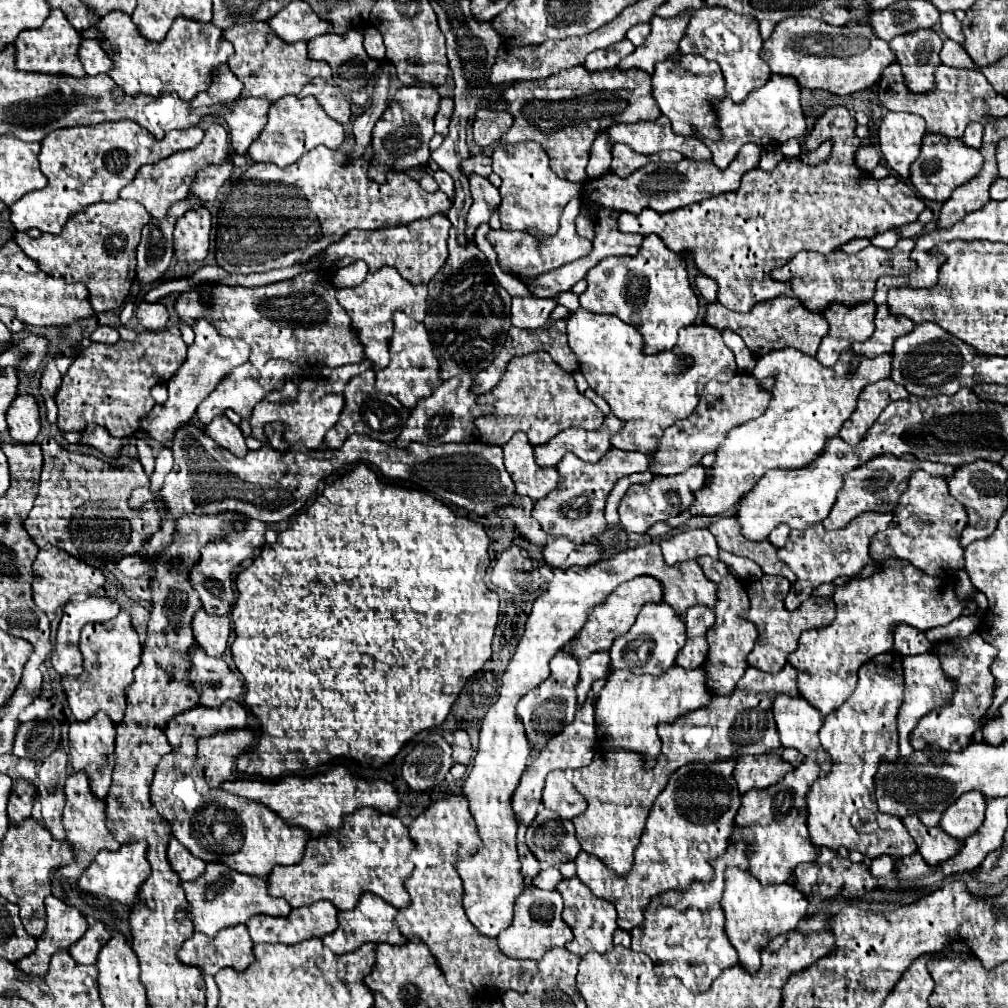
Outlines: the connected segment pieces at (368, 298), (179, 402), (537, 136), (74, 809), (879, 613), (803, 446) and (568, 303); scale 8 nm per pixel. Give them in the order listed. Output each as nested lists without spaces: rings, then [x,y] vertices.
[[[383,266],[379,272],[367,274],[365,282],[353,288],[337,288],[337,302],[345,308],[351,318],[351,328],[365,348],[365,358],[373,362],[373,370],[385,368],[389,364],[389,334],[393,332],[393,312],[401,310],[413,320],[425,318],[427,308],[427,286],[411,284],[397,274],[397,270]]]
[[[195,322],[193,326],[195,332],[195,342],[189,346],[187,352],[187,360],[185,364],[177,370],[177,374],[167,382],[167,390],[169,390],[169,398],[165,404],[155,404],[151,412],[147,412],[141,420],[139,420],[139,428],[155,442],[159,442],[161,446],[165,446],[167,442],[173,440],[175,432],[189,424],[195,416],[195,410],[199,406],[199,402],[203,398],[207,398],[215,386],[237,366],[245,364],[249,360],[249,346],[245,346],[245,342],[237,340],[237,338],[221,338],[217,334],[217,330],[213,330],[211,322]]]
[[[573,66],[573,70],[561,70],[561,74],[539,82],[513,82],[501,92],[501,98],[503,102],[495,102],[491,108],[507,110],[515,118],[501,141],[504,144],[523,140],[539,142],[551,160],[551,170],[569,182],[587,180],[585,166],[589,162],[589,150],[601,130],[617,122],[653,120],[661,114],[649,94],[649,74],[641,74],[641,70],[621,72],[615,68],[589,74],[583,66]]]
[[[71,774],[65,782],[65,796],[67,796],[67,804],[63,810],[63,826],[67,832],[67,842],[73,846],[73,864],[61,868],[61,874],[65,878],[77,878],[81,876],[89,864],[93,862],[93,858],[97,856],[97,852],[101,850],[117,850],[121,844],[109,834],[107,826],[105,826],[105,804],[101,800],[97,800],[91,790],[89,790],[89,778],[85,778],[85,774]]]
[[[885,560],[885,570],[873,574],[871,578],[855,578],[845,586],[837,586],[835,594],[833,594],[833,602],[837,606],[837,616],[835,620],[825,626],[825,628],[813,628],[807,630],[805,634],[801,634],[799,638],[799,646],[793,654],[789,654],[787,662],[797,670],[797,688],[799,694],[813,706],[817,708],[823,716],[835,712],[845,698],[849,698],[849,694],[855,690],[857,686],[857,670],[869,662],[871,658],[875,658],[877,654],[889,652],[891,650],[891,624],[909,624],[921,632],[927,632],[931,628],[937,626],[945,626],[951,620],[959,618],[961,612],[965,610],[965,606],[969,602],[961,602],[961,600],[947,600],[945,596],[945,584],[939,578],[921,574],[915,566],[903,562],[903,560]]]
[[[795,348],[773,350],[757,360],[753,368],[755,378],[773,376],[775,384],[771,388],[771,400],[767,410],[753,422],[729,430],[725,440],[715,452],[715,462],[711,466],[709,480],[701,490],[695,492],[695,502],[677,518],[665,520],[673,530],[685,528],[693,516],[717,516],[727,514],[737,506],[737,502],[759,482],[759,478],[771,468],[801,468],[821,450],[829,438],[839,436],[843,422],[853,414],[857,396],[865,384],[889,378],[889,358],[891,354],[877,356],[873,360],[863,358],[857,378],[849,378],[849,360],[839,362],[831,368],[821,366],[813,356],[807,356]]]
[[[561,292],[555,300],[557,300],[559,304],[563,304],[563,306],[569,310],[569,314],[573,314],[573,312],[579,308],[579,304],[577,304],[577,296],[575,296],[573,292]]]

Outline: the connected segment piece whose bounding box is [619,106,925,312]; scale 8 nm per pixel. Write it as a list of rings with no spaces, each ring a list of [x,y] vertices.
[[[829,106],[819,112],[813,130],[801,142],[805,150],[817,150],[819,144],[827,140],[833,142],[833,150],[825,162],[811,166],[805,164],[801,156],[783,158],[783,162],[779,162],[771,172],[765,172],[761,168],[749,170],[743,176],[739,190],[733,194],[719,194],[717,198],[689,204],[681,210],[671,210],[665,214],[659,214],[651,208],[643,208],[639,216],[621,214],[619,230],[635,234],[639,232],[643,236],[657,234],[671,252],[693,256],[699,272],[719,284],[719,302],[733,312],[749,312],[749,308],[757,302],[789,294],[789,286],[773,282],[769,278],[769,270],[787,264],[797,252],[813,250],[819,254],[829,254],[853,238],[873,238],[875,234],[887,232],[895,226],[915,222],[925,210],[925,202],[919,200],[911,186],[901,182],[897,176],[875,180],[871,174],[855,166],[855,152],[861,144],[861,140],[855,136],[855,126],[857,122],[845,106]]]

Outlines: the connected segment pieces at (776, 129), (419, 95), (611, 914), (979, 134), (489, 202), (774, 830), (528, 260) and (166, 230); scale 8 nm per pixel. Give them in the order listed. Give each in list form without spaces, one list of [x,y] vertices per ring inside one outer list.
[[[773,74],[771,80],[763,88],[751,92],[739,104],[733,102],[729,96],[709,98],[709,104],[717,116],[717,126],[719,126],[721,138],[719,140],[707,140],[701,136],[697,136],[697,138],[701,142],[705,142],[705,146],[713,154],[711,162],[721,170],[725,170],[731,164],[731,160],[737,156],[739,148],[747,142],[777,148],[789,138],[803,138],[807,134],[805,116],[801,112],[801,88],[797,86],[797,82],[793,82],[793,78],[781,78],[781,76]]]
[[[418,84],[401,86],[393,100],[389,102],[383,116],[377,120],[373,128],[373,158],[369,160],[369,178],[373,182],[385,182],[387,172],[405,172],[413,166],[419,166],[429,160],[429,140],[433,138],[433,118],[439,110],[441,96],[434,88],[423,90]]]
[[[571,878],[571,880],[561,880],[555,888],[561,896],[563,896],[563,920],[565,924],[573,930],[575,940],[569,942],[565,948],[577,956],[585,956],[587,952],[599,952],[605,954],[613,948],[613,932],[617,930],[615,918],[617,912],[613,910],[611,902],[601,902],[601,898],[593,898],[591,890],[579,880],[579,878]]]
[[[969,124],[963,134],[963,144],[969,148],[979,148],[983,138],[983,126],[981,124]]]
[[[473,176],[473,178],[469,178],[469,184],[471,184],[473,206],[471,206],[469,214],[467,214],[465,236],[467,236],[467,242],[473,242],[475,240],[475,230],[483,222],[489,222],[493,210],[499,208],[501,196],[499,196],[499,190],[487,178]]]
[[[803,762],[795,772],[785,776],[783,782],[769,786],[769,790],[749,790],[749,794],[741,796],[741,808],[735,816],[735,826],[749,826],[753,830],[753,854],[747,854],[747,846],[729,844],[723,856],[711,860],[715,876],[709,884],[709,892],[705,894],[713,894],[717,900],[717,888],[723,886],[727,866],[749,870],[757,880],[761,880],[761,884],[783,884],[789,880],[797,864],[813,862],[819,856],[819,848],[815,848],[809,840],[805,822],[805,794],[815,778],[817,776],[809,776],[809,770]]]
[[[573,198],[563,214],[561,214],[561,226],[559,226],[559,232],[549,238],[549,242],[537,242],[535,238],[529,238],[529,234],[521,234],[521,232],[507,232],[507,230],[489,230],[489,242],[493,244],[495,252],[499,254],[499,266],[509,272],[509,274],[517,274],[517,278],[525,280],[525,278],[533,278],[533,276],[539,276],[539,274],[545,274],[549,270],[555,270],[563,264],[569,264],[577,258],[583,258],[585,254],[589,254],[589,250],[593,248],[591,242],[585,242],[585,238],[581,238],[577,232],[575,232],[575,218],[579,214],[579,208],[581,208],[581,200],[579,198]]]
[[[181,200],[169,206],[169,214],[163,220],[149,220],[145,226],[141,242],[137,246],[137,280],[141,286],[147,286],[161,278],[161,274],[169,268],[173,258],[173,228],[179,216],[183,216],[189,208],[201,208],[201,200]]]

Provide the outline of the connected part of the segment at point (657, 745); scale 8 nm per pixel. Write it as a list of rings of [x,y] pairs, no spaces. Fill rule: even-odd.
[[[671,666],[661,676],[637,676],[629,670],[613,670],[607,684],[597,696],[595,706],[595,734],[601,748],[625,748],[637,750],[645,756],[645,766],[655,766],[661,752],[661,740],[657,738],[657,724],[675,722],[681,714],[697,710],[709,702],[713,694],[705,686],[705,668],[685,670]]]

